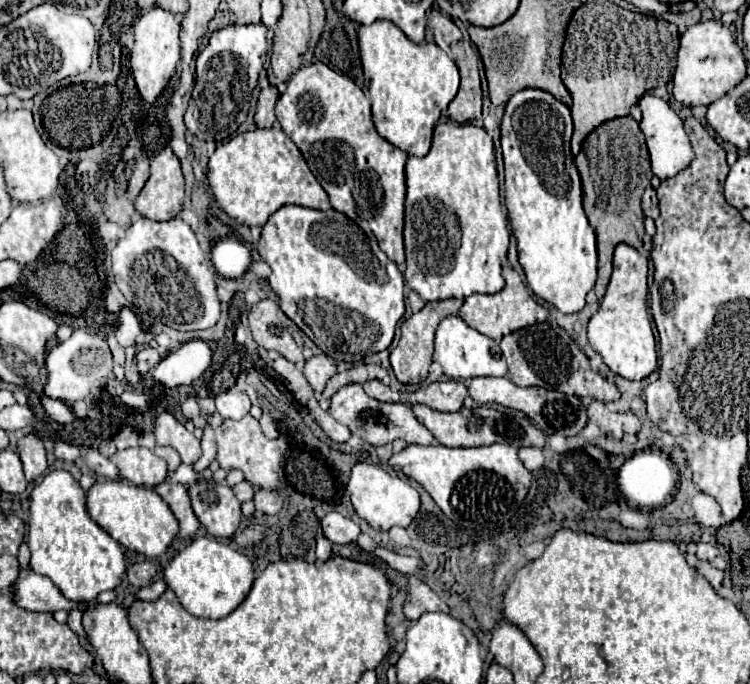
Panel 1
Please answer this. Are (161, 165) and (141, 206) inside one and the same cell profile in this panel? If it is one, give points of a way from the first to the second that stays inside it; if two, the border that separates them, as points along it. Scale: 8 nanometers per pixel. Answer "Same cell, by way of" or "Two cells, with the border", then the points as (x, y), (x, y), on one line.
Same cell, by way of (152, 187)

